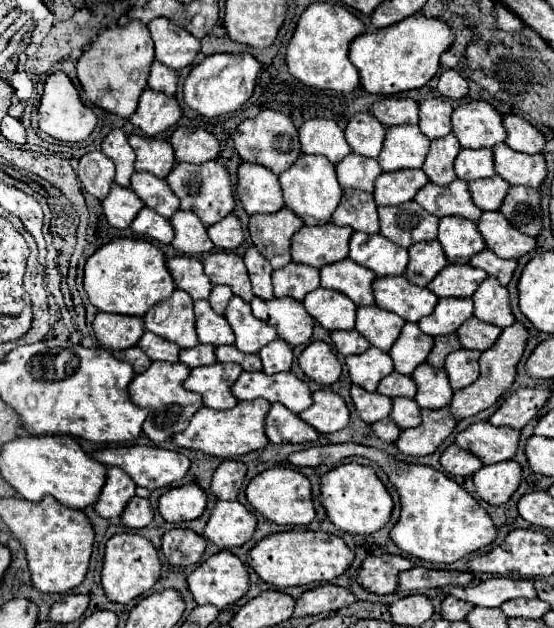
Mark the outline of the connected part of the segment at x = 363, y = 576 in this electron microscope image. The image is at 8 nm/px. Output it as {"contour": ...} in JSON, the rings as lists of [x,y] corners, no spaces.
{"contour":[[[372,555],[368,557],[358,573],[358,581],[364,589],[386,595],[398,587],[398,575],[412,569],[414,563],[402,555]]]}

